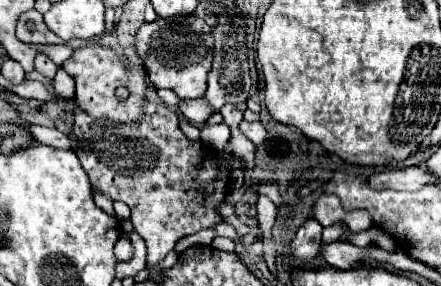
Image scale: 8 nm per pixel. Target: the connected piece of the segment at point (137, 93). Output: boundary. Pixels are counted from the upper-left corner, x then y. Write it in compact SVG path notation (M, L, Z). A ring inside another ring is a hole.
M82 47L72 53L72 57L62 65L76 81L76 105L88 111L92 117L108 117L120 123L126 121L138 121L142 117L142 105L146 105L146 79L140 67L126 69L126 63L118 59L118 55L110 47ZM126 85L130 91L130 99L124 103L118 103L114 97L114 91L118 87Z

